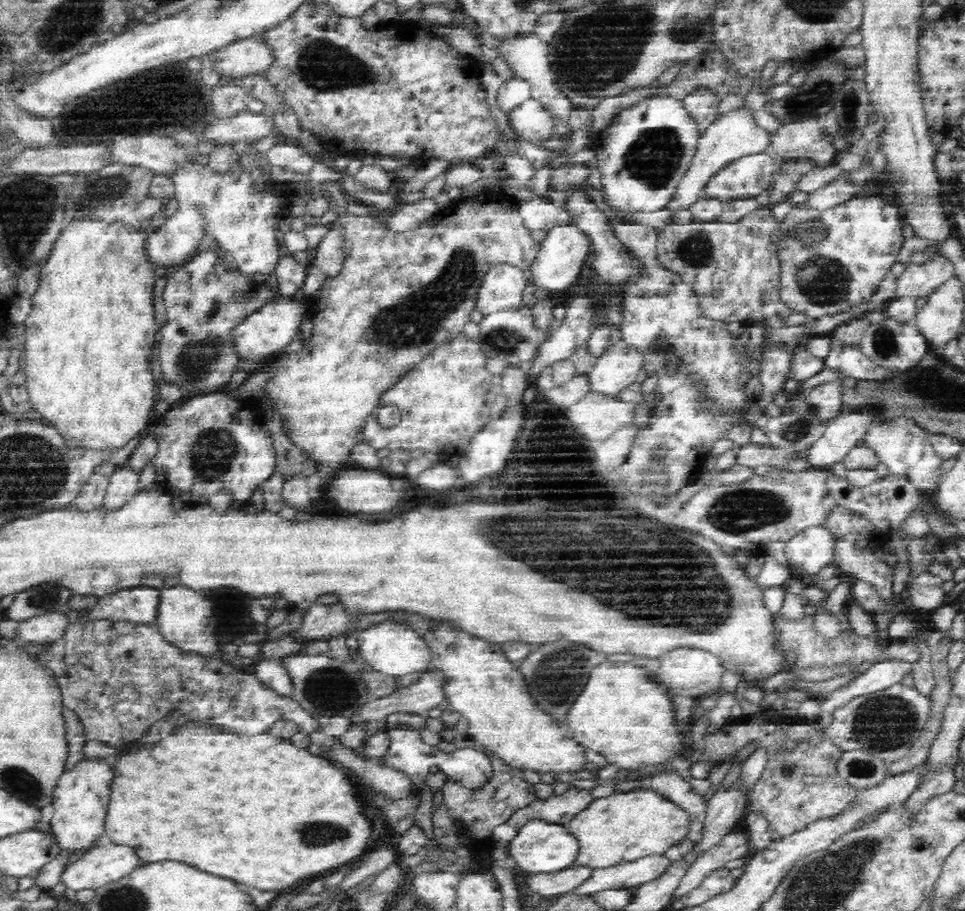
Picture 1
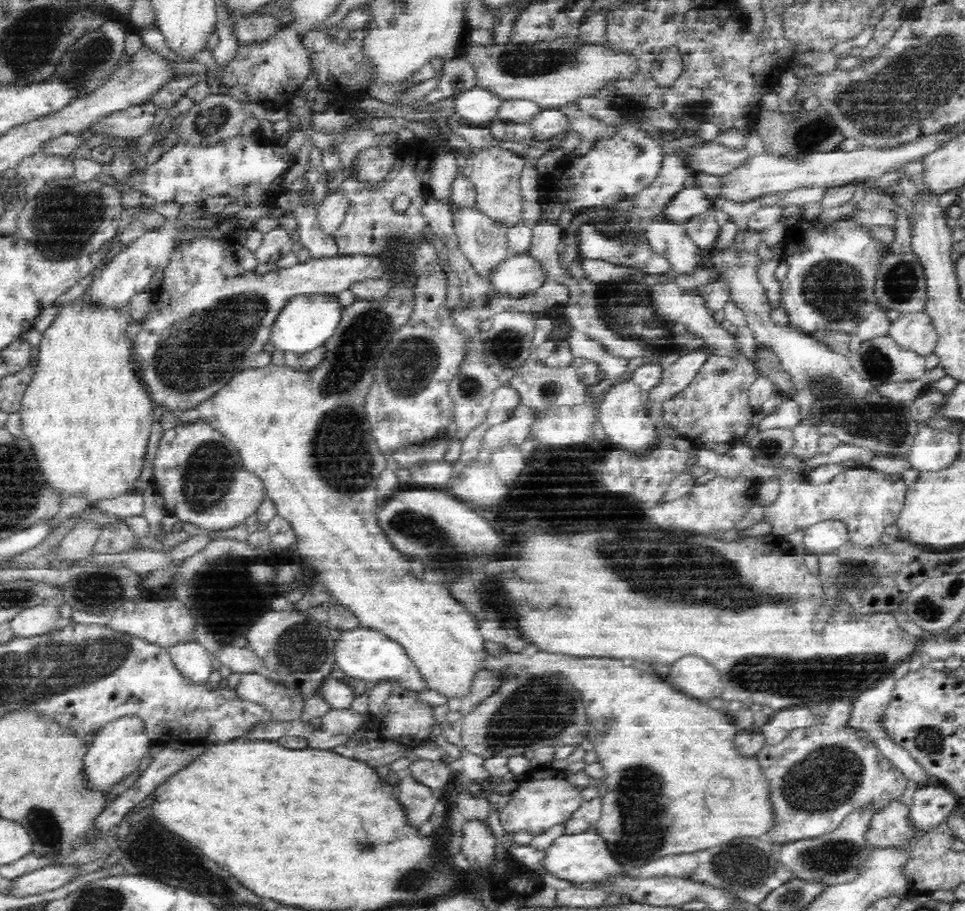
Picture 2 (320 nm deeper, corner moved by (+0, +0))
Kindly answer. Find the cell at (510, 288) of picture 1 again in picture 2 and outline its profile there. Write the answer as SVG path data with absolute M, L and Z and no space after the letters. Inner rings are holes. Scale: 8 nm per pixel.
M470 207L459 208L458 213L454 214L454 227L459 248L464 252L464 257L470 264L470 269L480 281L493 284L492 276L494 276L494 272L506 260L510 260L514 254L518 254L508 242L507 227L500 224L498 220L483 215L482 212L474 211Z

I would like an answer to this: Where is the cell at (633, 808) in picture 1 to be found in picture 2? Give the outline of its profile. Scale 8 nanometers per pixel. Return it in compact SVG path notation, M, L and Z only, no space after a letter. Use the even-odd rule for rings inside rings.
M536 651L533 656L527 656L514 653L502 653L497 657L488 655L484 668L500 669L506 668L508 671L530 671L534 675L543 674L545 671L562 670L570 681L583 692L583 700L585 703L585 711L588 717L587 737L594 744L596 751L597 762L602 765L603 771L606 773L606 784L608 790L602 797L602 809L600 810L600 818L594 822L592 830L602 837L606 851L610 853L610 857L626 871L632 871L635 868L640 868L652 860L658 860L663 856L674 856L674 854L686 854L696 852L698 850L706 850L714 848L721 844L726 844L732 838L742 838L745 836L758 836L762 834L768 824L770 824L770 809L768 809L768 801L766 801L766 779L762 773L762 768L758 760L753 757L744 757L738 754L733 745L733 739L739 732L735 728L735 723L732 718L726 718L722 710L716 710L708 707L706 702L693 699L684 693L674 690L670 685L663 682L660 676L650 676L640 664L628 662L614 657L572 657L569 655Z

